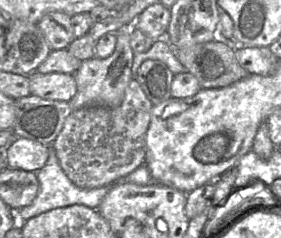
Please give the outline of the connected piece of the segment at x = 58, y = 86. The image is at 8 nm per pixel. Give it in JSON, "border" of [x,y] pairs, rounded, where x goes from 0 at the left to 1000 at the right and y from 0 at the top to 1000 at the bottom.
{"border":[[[135,307],[103,315],[107,399],[167,420],[249,424],[274,387],[263,311],[242,307]]]}

